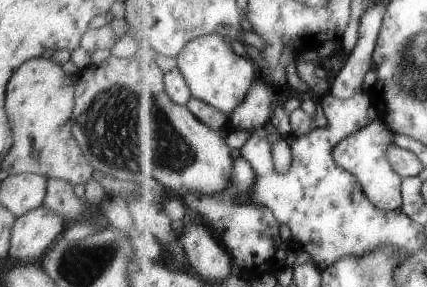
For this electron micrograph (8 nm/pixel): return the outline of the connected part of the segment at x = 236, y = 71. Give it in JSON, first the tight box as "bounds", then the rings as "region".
{"bounds":[178,34,260,116],"region":[[[222,34],[196,38],[186,45],[178,58],[179,67],[190,84],[194,97],[213,104],[230,116],[248,98],[254,82],[260,76],[260,68],[255,62],[240,56]]]}

